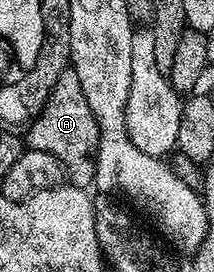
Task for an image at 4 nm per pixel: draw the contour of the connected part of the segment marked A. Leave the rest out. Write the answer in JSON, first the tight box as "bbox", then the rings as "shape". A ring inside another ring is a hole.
{"bbox":[24,67,98,187],"shape":[[[73,67],[64,71],[60,79],[56,79],[56,87],[52,87],[52,95],[44,103],[38,116],[29,122],[30,130],[24,133],[27,146],[36,151],[44,151],[58,160],[67,174],[69,184],[90,187],[94,185],[94,162],[98,156],[98,118],[94,116],[92,107],[88,107],[88,99],[84,99],[84,87],[80,87],[80,75],[76,75]]]}

